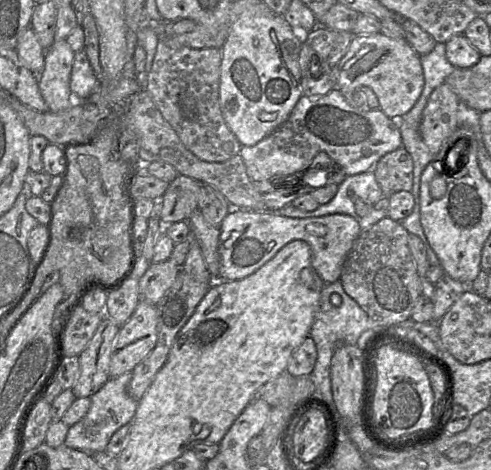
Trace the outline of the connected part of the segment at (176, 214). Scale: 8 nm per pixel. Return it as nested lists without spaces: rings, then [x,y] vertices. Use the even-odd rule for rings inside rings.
[[[178,175],[169,183],[163,195],[163,207],[160,218],[164,225],[188,220],[198,209],[201,183],[189,176]]]

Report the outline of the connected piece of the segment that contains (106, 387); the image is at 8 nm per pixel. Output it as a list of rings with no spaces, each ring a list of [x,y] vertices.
[[[126,372],[117,377],[110,377],[107,382],[90,397],[91,405],[86,415],[76,424],[69,427],[63,445],[89,453],[105,451],[114,432],[123,425],[131,423],[135,416],[138,402],[127,392],[131,378],[131,372]]]

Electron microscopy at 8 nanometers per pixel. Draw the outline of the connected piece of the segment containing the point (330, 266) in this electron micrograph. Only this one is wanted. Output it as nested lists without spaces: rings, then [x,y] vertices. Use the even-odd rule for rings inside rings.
[[[232,208],[229,213],[225,216],[223,219],[221,226],[220,226],[220,235],[219,235],[219,246],[218,246],[218,252],[220,255],[220,270],[219,270],[219,277],[214,279],[220,279],[220,280],[239,280],[242,279],[256,270],[258,270],[260,267],[262,267],[267,261],[269,261],[282,247],[284,247],[287,243],[293,240],[304,240],[306,241],[311,249],[311,262],[312,266],[320,276],[320,278],[323,280],[325,284],[327,283],[334,283],[337,280],[340,280],[341,273],[342,273],[342,267],[345,262],[345,259],[347,257],[347,254],[352,248],[352,245],[354,241],[358,238],[361,228],[358,224],[358,222],[351,216],[346,214],[329,214],[325,216],[320,217],[309,217],[309,218],[292,218],[292,217],[286,217],[284,215],[279,214],[277,211],[254,211],[254,210],[247,210],[247,209],[241,209],[241,208]]]

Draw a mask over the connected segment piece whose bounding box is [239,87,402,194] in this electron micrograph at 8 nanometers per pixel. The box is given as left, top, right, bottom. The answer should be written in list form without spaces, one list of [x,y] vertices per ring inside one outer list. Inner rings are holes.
[[[336,87],[324,96],[302,95],[282,125],[255,145],[242,146],[239,154],[252,184],[264,194],[275,191],[277,182],[282,184],[287,180],[275,181],[274,177],[288,177],[307,170],[314,157],[320,152],[326,153],[347,176],[351,176],[371,170],[383,155],[401,146],[402,139],[397,120],[387,117],[379,108],[363,110],[352,107]]]

